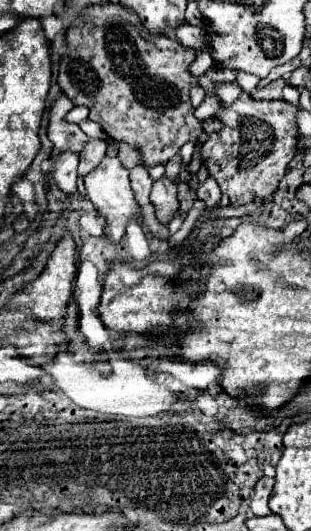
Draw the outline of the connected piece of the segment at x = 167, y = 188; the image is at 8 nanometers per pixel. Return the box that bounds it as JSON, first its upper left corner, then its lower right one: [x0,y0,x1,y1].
[151,176,179,224]

